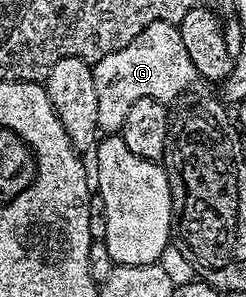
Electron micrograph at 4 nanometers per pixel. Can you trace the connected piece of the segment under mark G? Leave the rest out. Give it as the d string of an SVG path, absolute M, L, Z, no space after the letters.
M160 20L145 26L129 46L94 61L93 67L93 86L97 86L97 122L103 134L115 134L122 129L125 114L129 114L133 102L141 102L141 98L174 102L190 89L187 87L194 80L200 79L199 71L193 62L189 62L178 27Z

